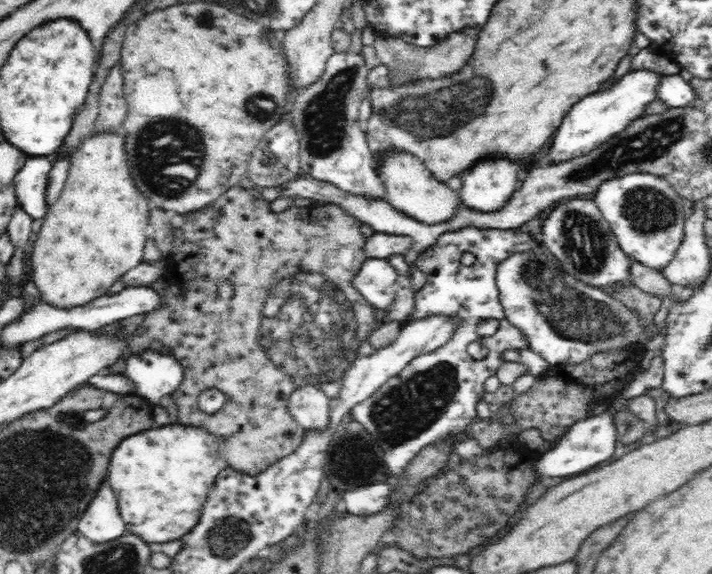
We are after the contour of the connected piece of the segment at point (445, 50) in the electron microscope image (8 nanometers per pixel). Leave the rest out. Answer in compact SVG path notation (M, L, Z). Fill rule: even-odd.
M466 27L461 31L449 34L440 44L431 47L420 47L406 43L398 37L378 36L373 42L376 58L380 63L388 65L391 73L391 87L406 86L407 83L422 80L440 80L450 74L456 74L463 64L474 54L479 32L483 27Z

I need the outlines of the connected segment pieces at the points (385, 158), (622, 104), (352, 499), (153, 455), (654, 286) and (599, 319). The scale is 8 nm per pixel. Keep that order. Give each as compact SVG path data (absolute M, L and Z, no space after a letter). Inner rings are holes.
M389 142L380 146L380 160L375 162L378 176L384 181L385 200L398 212L406 214L406 217L416 219L424 225L438 225L448 223L454 214L457 214L461 198L456 190L450 189L448 184L440 182L428 170L428 167L417 156L408 155L406 152L395 152Z
M630 70L620 80L614 80L608 88L600 88L570 108L570 114L562 120L560 128L554 133L548 158L544 163L561 163L578 155L588 154L591 150L604 144L609 138L616 136L645 113L646 106L656 101L657 91L664 76L648 70Z
M374 484L374 486L362 486L358 490L346 492L344 505L346 512L358 517L371 516L386 509L389 506L390 497L393 494L393 485Z
M176 422L126 438L112 454L108 482L118 496L120 514L132 534L140 536L144 542L170 542L188 534L198 524L208 490L214 486L222 467L217 440L209 431Z
M630 257L630 286L638 287L645 293L663 297L670 296L671 285L670 281L664 277L662 272L647 268L638 261Z
M536 249L530 252L516 252L506 260L498 262L496 266L498 299L502 303L506 319L518 329L522 329L528 341L526 348L539 354L550 365L580 364L586 361L586 358L606 350L638 349L646 346L646 342L650 342L648 325L642 323L638 310L627 307L614 295L614 290L600 290L590 285L586 286L576 278L566 280L568 274L562 268L558 268L558 284L556 284L552 278L554 272L556 272L554 258L550 258L550 254L546 256L544 252L538 254Z

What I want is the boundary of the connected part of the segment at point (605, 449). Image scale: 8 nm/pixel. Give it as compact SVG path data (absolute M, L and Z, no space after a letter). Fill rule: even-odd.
M626 402L621 403L618 407L608 408L606 412L602 412L598 416L587 417L574 423L566 434L559 438L558 445L541 454L540 459L535 462L534 470L538 477L572 476L572 474L580 474L600 462L609 460L614 455L615 445L618 442L613 414L626 408Z

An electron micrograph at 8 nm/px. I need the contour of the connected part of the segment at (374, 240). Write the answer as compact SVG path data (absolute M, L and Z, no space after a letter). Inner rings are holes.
M375 232L365 242L366 258L385 258L394 254L411 255L413 240L410 236Z

